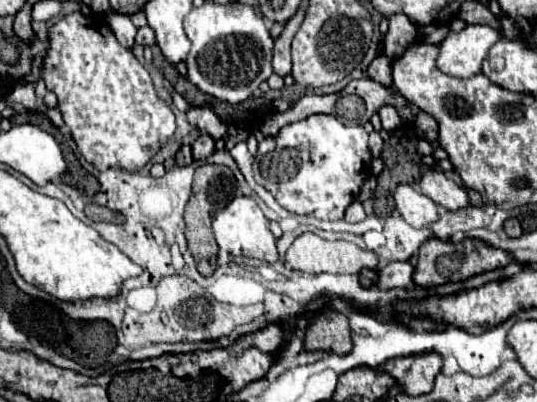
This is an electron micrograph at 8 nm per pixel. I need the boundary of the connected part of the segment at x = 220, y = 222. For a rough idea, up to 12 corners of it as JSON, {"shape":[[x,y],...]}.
{"shape":[[252,197],[214,213],[218,247],[278,261],[270,221]]}

